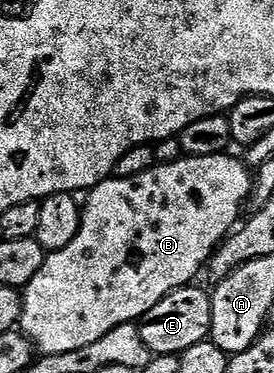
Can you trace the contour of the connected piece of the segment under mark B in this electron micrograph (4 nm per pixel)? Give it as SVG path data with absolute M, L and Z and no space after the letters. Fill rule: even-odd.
M227 152L216 156L183 156L174 162L155 164L149 170L140 172L140 176L132 176L131 178L111 176L94 187L89 197L88 206L82 208L82 223L80 224L80 232L76 232L76 240L72 240L72 244L68 244L68 248L47 253L40 272L36 272L36 276L32 276L30 283L21 291L20 329L34 343L35 351L39 355L63 354L64 352L76 352L80 348L88 348L88 344L96 344L96 340L108 336L108 332L112 332L112 328L129 322L137 323L152 308L156 308L156 304L160 304L160 300L164 300L164 296L168 296L173 290L178 290L182 286L191 285L197 279L194 277L201 270L203 273L204 267L209 263L214 251L226 241L231 231L239 225L240 219L243 217L242 205L248 202L252 194L251 167L247 166L241 157L233 158L232 155L233 153Z

